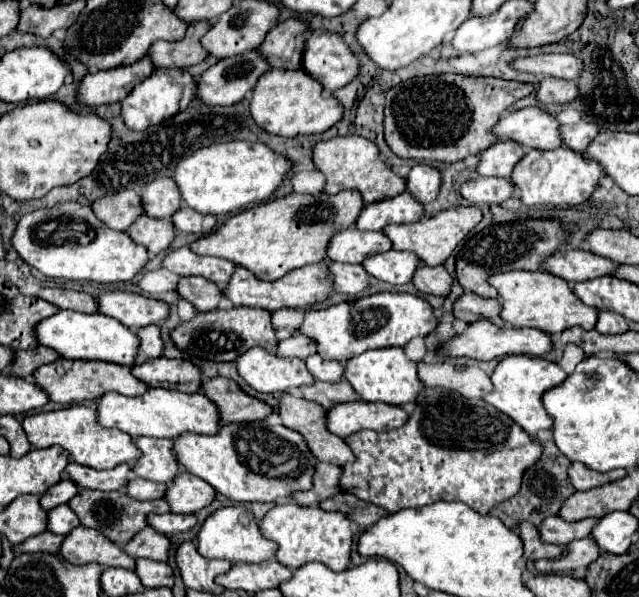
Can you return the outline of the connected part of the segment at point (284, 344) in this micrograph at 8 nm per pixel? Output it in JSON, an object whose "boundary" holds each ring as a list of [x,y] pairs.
{"boundary":[[[296,332],[288,340],[278,342],[278,348],[276,348],[274,354],[280,356],[280,358],[300,358],[300,360],[306,360],[314,352],[316,352],[316,346],[312,344],[312,340],[308,340],[306,336],[300,336]]]}

